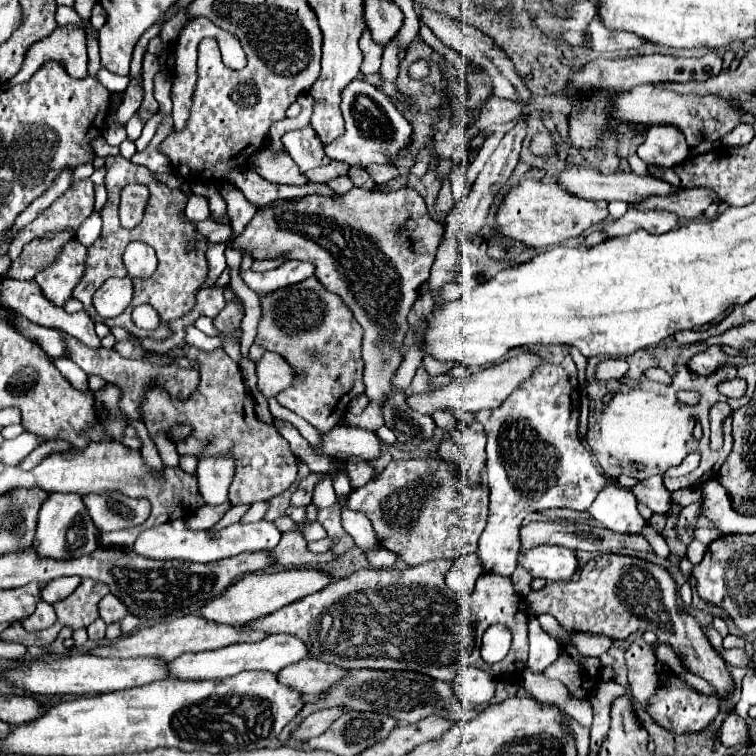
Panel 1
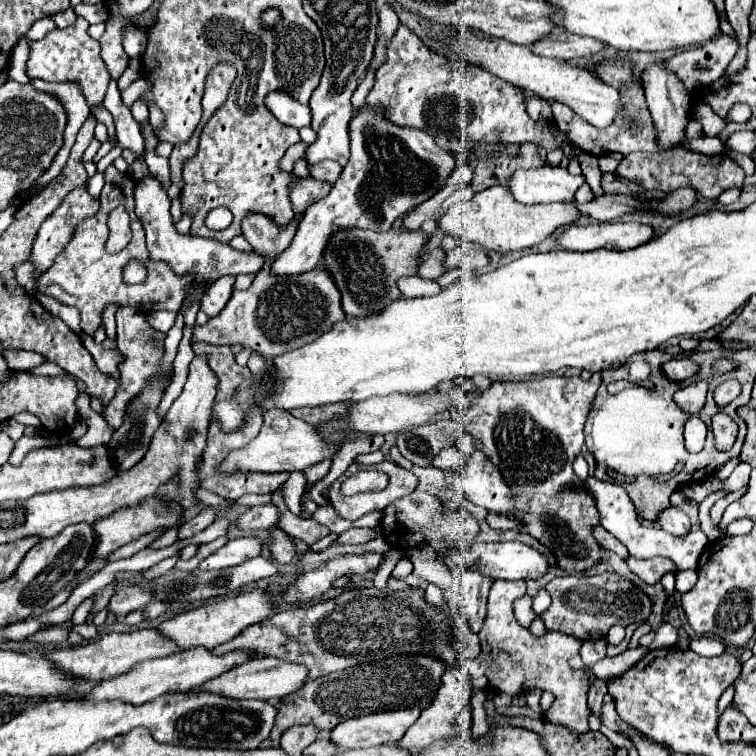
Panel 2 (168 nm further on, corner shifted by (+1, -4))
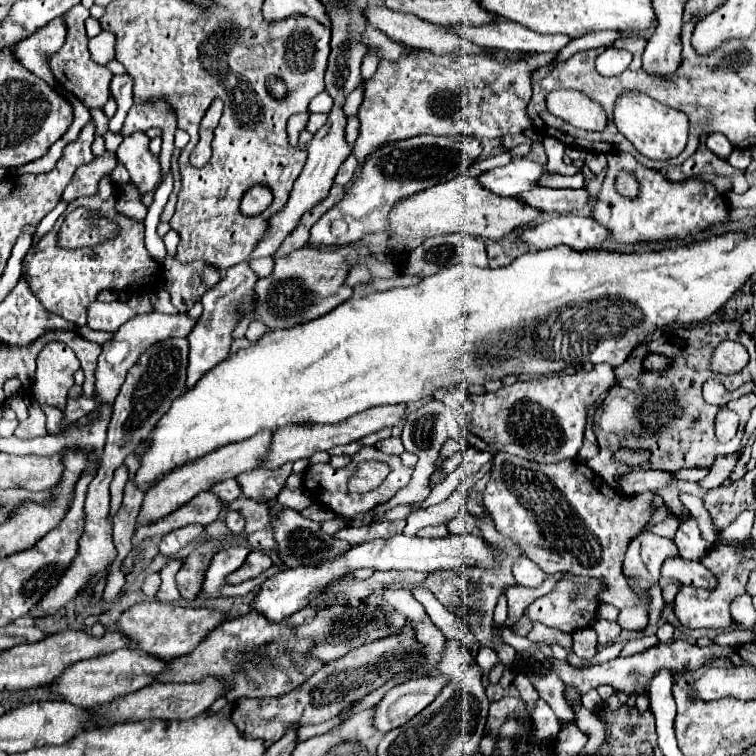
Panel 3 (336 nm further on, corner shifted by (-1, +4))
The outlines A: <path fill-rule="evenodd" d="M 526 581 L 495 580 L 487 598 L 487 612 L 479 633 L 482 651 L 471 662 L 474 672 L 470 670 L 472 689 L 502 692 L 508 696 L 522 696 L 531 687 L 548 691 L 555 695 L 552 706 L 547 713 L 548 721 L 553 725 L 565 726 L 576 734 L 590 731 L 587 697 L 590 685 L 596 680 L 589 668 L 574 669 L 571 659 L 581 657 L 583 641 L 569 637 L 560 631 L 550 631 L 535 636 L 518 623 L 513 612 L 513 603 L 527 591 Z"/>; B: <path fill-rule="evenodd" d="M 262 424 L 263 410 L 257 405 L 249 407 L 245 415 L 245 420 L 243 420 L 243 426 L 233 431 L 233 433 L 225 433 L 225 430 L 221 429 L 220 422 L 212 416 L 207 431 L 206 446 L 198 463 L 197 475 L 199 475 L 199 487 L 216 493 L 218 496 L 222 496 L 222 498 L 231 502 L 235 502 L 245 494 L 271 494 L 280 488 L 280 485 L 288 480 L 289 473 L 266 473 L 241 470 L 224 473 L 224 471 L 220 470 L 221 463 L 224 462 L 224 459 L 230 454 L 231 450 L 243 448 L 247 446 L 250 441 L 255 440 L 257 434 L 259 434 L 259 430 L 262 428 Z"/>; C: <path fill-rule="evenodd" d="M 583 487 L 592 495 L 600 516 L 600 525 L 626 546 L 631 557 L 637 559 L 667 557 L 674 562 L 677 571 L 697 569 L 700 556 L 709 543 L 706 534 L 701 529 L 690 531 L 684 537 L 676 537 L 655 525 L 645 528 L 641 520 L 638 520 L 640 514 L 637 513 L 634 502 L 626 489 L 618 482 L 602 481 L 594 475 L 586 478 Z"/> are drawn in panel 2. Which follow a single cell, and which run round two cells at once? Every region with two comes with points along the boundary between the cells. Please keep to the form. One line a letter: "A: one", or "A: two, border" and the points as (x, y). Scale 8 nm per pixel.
A: one
B: one
C: one

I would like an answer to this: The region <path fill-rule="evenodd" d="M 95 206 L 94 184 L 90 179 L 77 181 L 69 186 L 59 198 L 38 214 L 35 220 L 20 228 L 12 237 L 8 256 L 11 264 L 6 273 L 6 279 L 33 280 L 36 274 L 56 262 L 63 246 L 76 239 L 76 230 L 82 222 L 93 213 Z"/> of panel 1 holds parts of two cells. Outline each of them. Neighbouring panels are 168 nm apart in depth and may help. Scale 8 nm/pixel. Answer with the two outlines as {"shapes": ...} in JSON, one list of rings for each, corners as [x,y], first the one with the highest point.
{"shapes":[[[[90,179],[77,181],[59,198],[38,214],[35,220],[20,228],[12,237],[8,256],[16,260],[28,242],[49,231],[76,232],[82,222],[93,213],[95,206],[94,184]]],[[[49,231],[38,235],[25,245],[21,254],[13,260],[6,273],[6,279],[33,280],[36,274],[56,262],[63,246],[76,239],[72,231]]]]}

